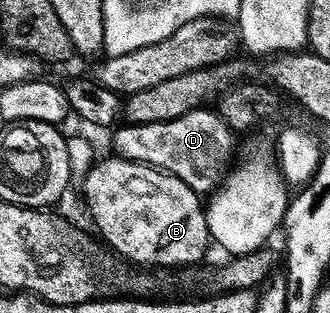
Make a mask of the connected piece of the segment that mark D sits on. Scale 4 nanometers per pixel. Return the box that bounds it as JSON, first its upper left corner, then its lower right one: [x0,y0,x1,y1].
[112,106,236,195]

